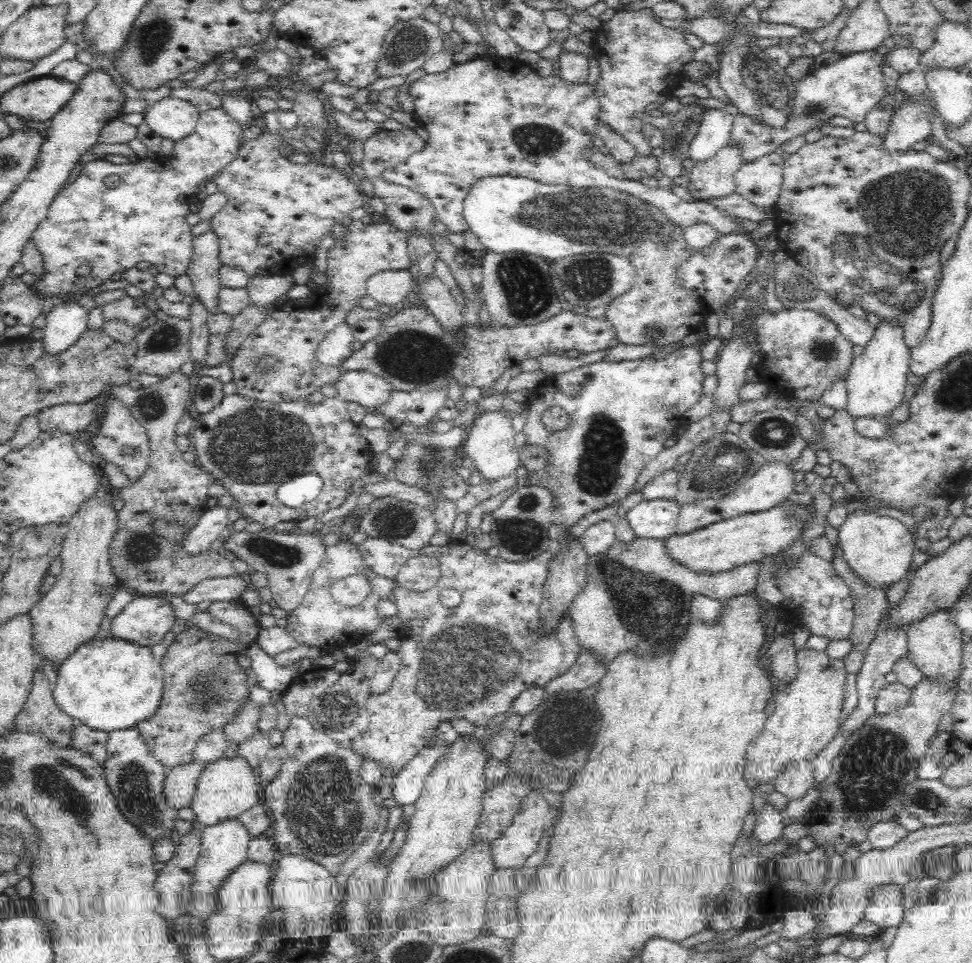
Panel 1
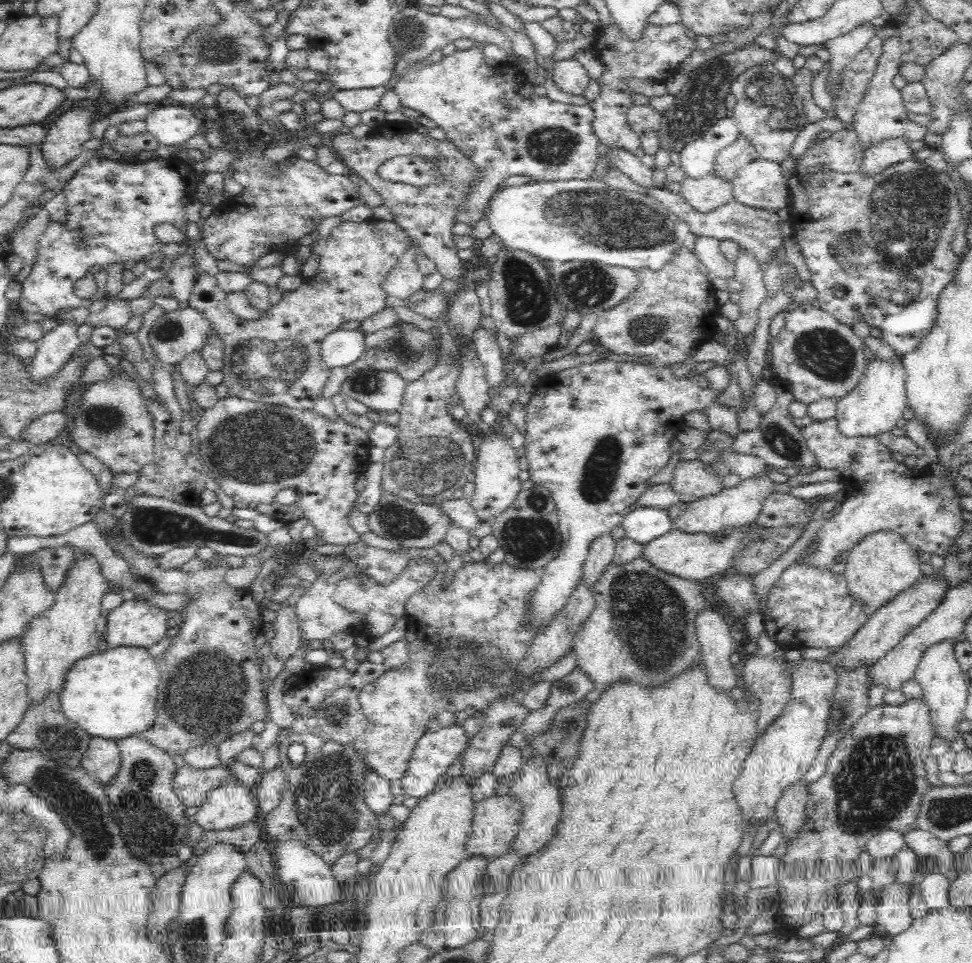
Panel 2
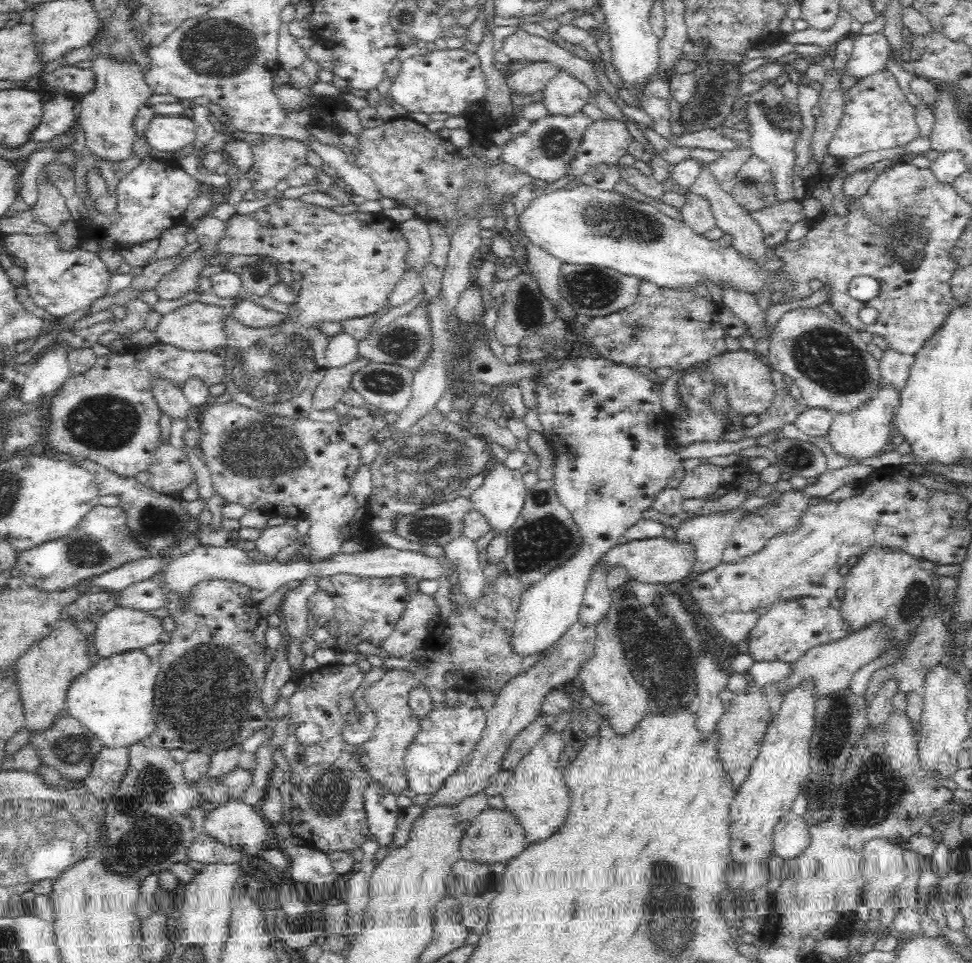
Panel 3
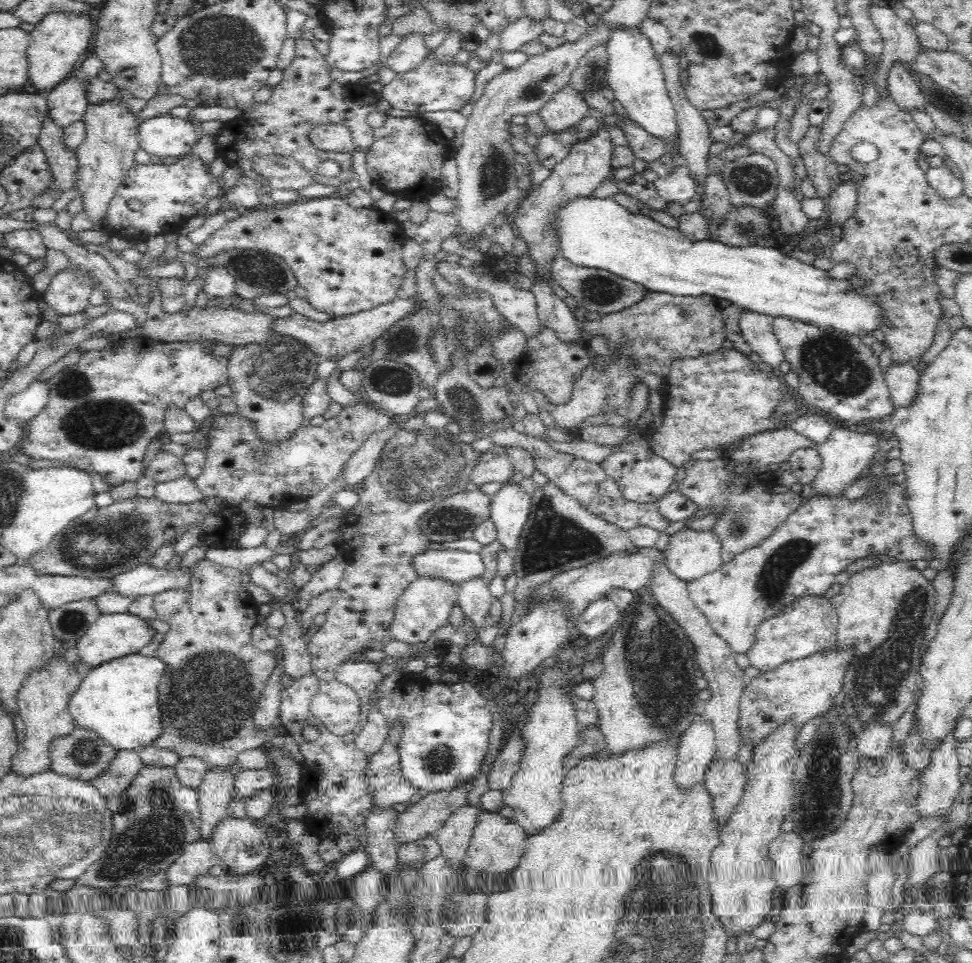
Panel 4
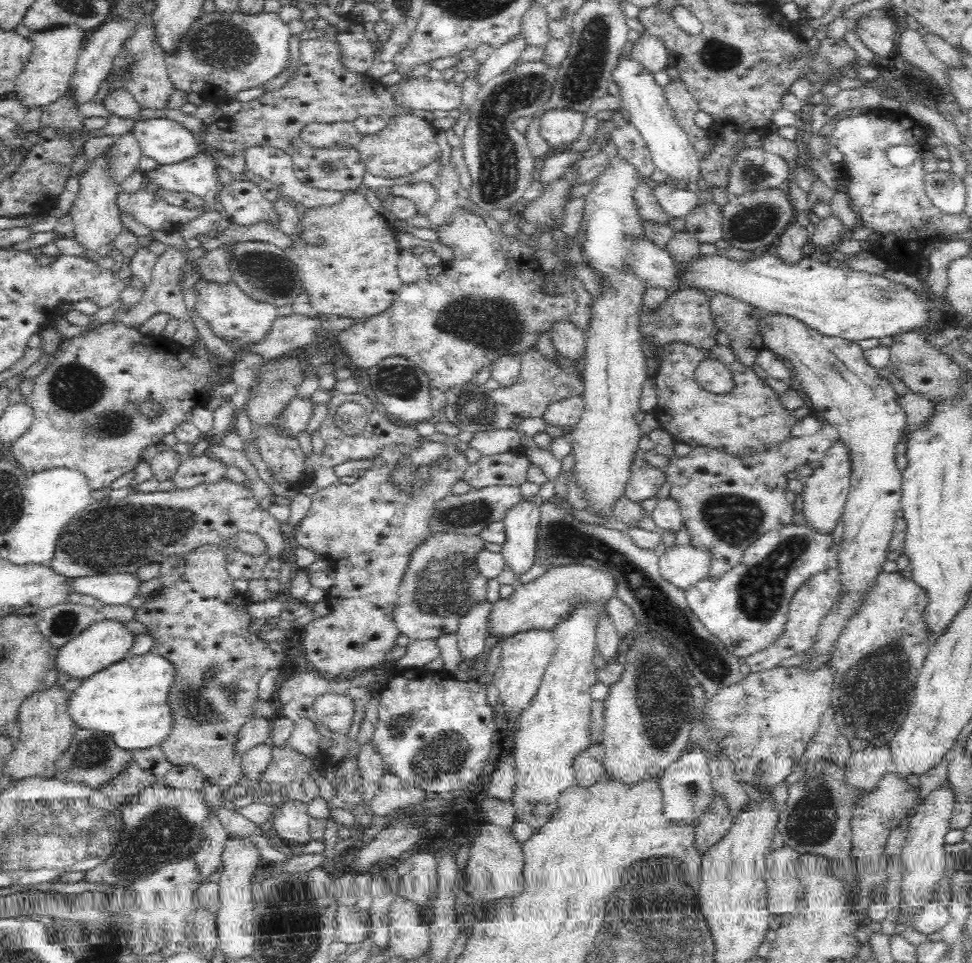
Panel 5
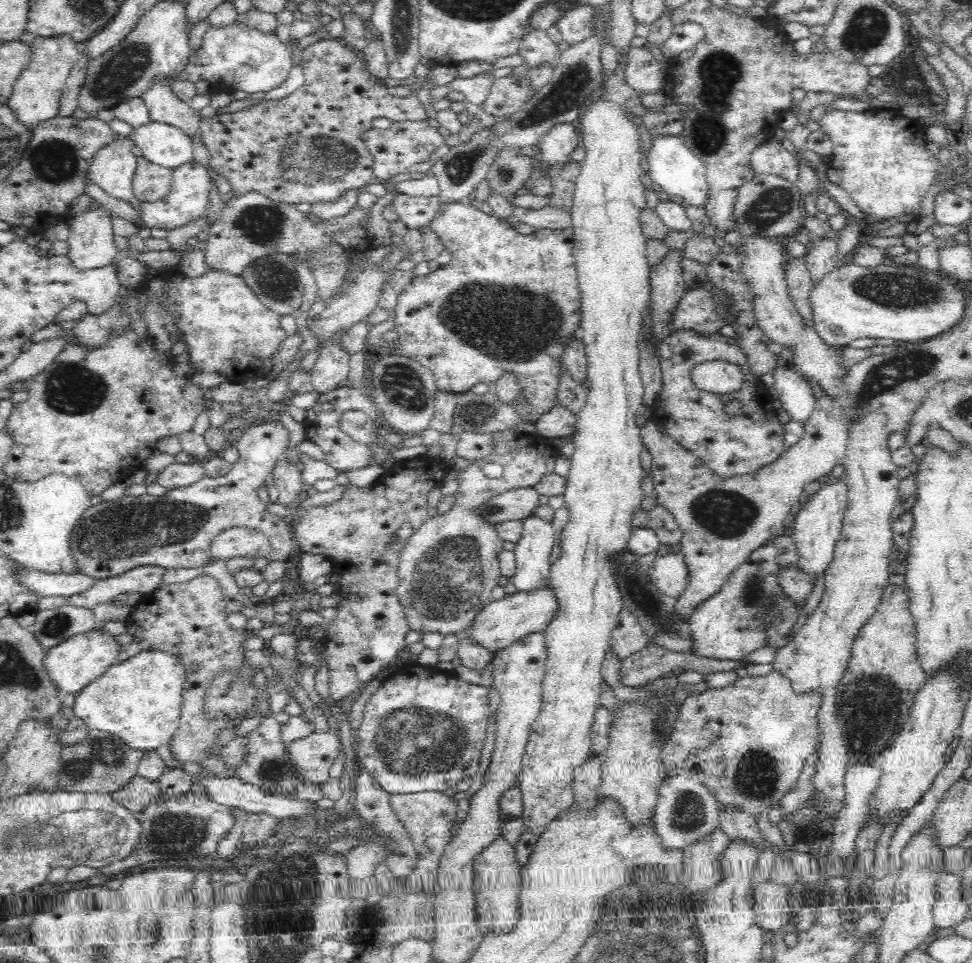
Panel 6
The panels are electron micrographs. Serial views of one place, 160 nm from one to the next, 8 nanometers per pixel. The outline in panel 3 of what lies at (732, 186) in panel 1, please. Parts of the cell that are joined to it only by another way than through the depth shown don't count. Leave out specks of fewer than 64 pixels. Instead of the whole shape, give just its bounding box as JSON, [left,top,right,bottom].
[680,192,716,235]

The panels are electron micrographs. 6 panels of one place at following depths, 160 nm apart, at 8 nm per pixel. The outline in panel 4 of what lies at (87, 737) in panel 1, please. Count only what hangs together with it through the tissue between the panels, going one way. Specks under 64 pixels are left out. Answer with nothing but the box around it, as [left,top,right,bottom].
[90,750,144,799]

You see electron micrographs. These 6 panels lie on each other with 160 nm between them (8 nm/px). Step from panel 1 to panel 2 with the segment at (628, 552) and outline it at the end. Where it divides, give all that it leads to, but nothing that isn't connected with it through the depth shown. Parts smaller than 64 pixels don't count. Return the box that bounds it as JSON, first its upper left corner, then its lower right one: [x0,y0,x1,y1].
[573,558,706,693]

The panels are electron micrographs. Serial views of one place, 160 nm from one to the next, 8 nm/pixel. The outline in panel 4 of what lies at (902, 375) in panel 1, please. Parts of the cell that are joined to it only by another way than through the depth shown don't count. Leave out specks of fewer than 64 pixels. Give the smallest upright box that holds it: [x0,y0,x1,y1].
[810,426,880,500]

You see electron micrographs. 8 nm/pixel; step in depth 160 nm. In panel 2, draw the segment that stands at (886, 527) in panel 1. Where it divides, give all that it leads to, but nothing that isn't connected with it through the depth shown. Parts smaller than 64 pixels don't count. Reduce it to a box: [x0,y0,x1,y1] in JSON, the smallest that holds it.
[843,532,925,616]

